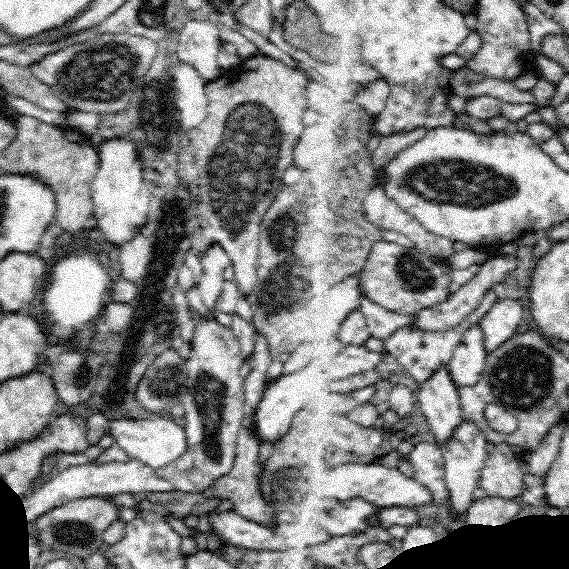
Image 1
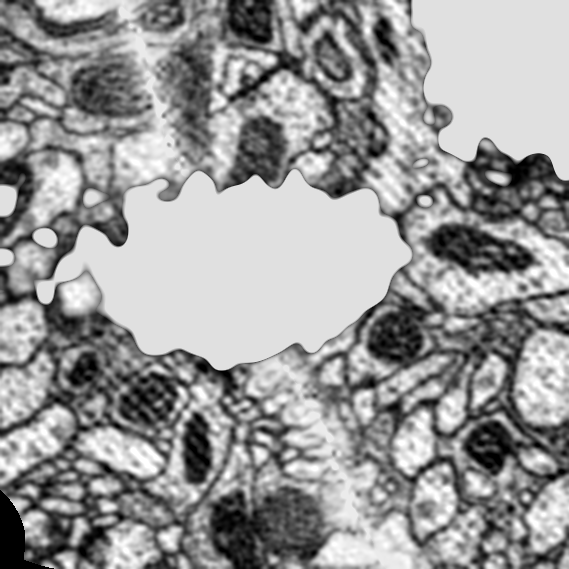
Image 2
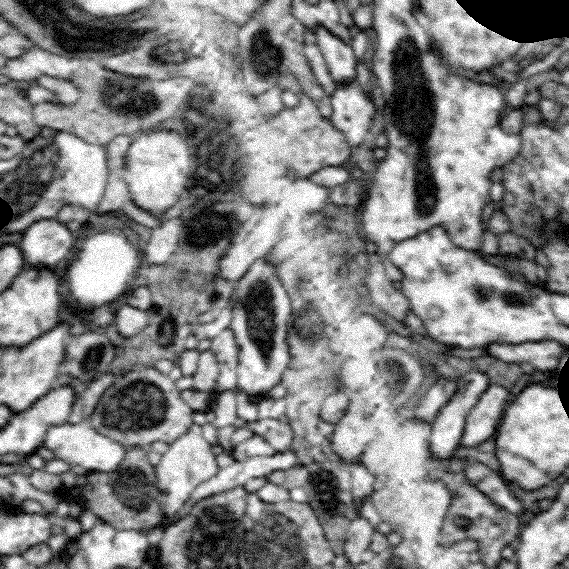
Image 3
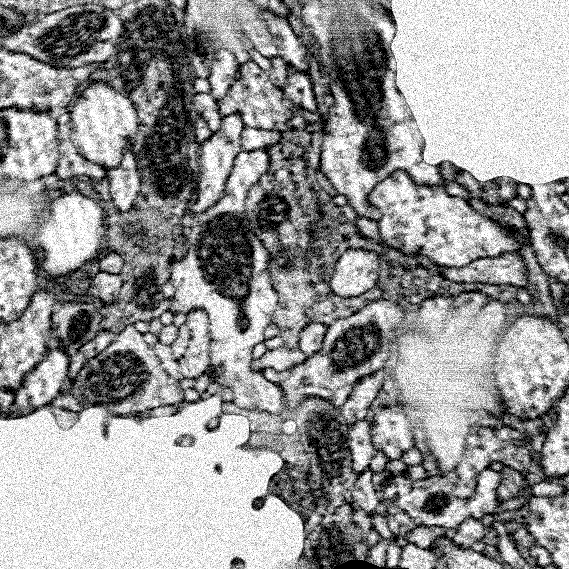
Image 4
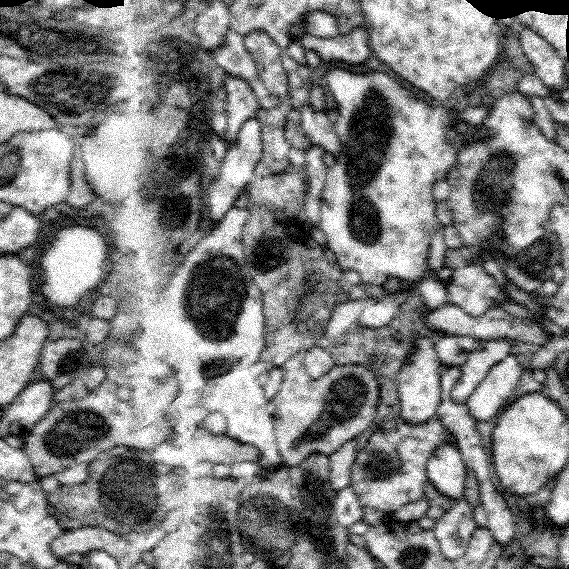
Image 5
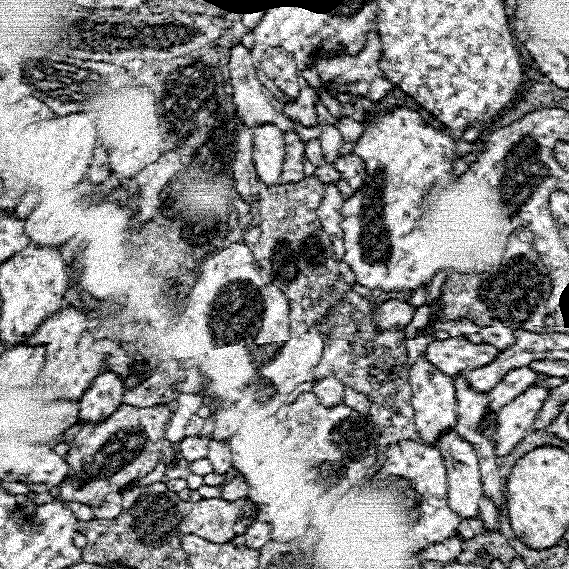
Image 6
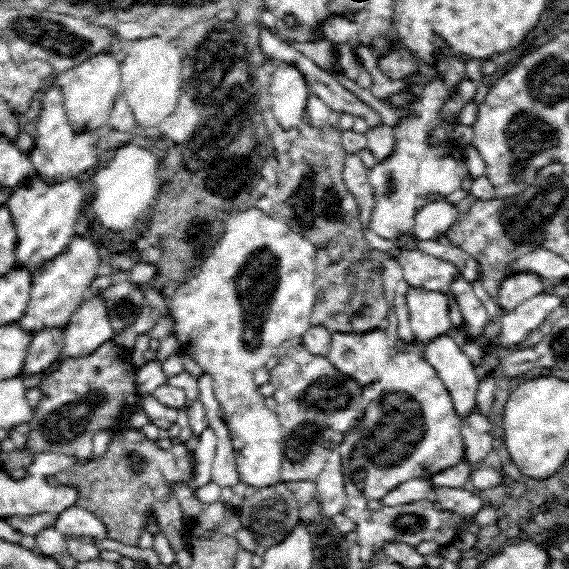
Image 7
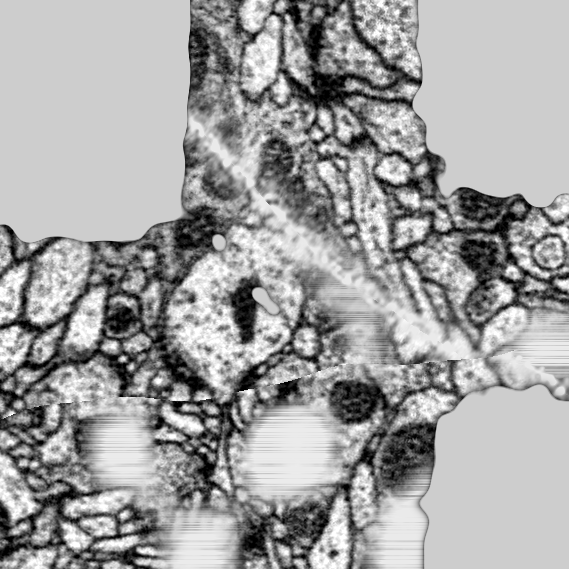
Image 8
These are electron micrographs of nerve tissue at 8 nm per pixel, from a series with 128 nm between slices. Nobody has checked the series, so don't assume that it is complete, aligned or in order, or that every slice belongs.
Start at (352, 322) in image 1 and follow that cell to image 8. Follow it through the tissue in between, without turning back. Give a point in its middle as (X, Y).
(306, 340)

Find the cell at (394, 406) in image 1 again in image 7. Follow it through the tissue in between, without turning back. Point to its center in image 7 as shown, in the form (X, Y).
(403, 554)

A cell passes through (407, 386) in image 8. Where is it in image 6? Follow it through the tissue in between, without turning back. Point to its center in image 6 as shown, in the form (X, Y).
(355, 400)

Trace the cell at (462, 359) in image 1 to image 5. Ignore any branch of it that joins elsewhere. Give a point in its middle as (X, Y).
(489, 353)

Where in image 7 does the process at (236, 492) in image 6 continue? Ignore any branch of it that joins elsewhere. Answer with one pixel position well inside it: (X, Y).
(206, 452)

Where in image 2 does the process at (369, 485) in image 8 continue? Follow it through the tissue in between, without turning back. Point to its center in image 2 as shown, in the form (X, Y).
(388, 393)

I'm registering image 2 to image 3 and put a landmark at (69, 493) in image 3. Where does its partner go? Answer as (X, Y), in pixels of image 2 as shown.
(83, 489)

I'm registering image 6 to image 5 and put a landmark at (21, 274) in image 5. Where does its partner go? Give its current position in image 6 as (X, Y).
(49, 283)

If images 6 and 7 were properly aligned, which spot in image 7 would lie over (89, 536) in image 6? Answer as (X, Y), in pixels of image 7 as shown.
(72, 482)

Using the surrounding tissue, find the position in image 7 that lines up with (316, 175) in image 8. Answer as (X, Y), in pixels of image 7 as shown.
(350, 181)

